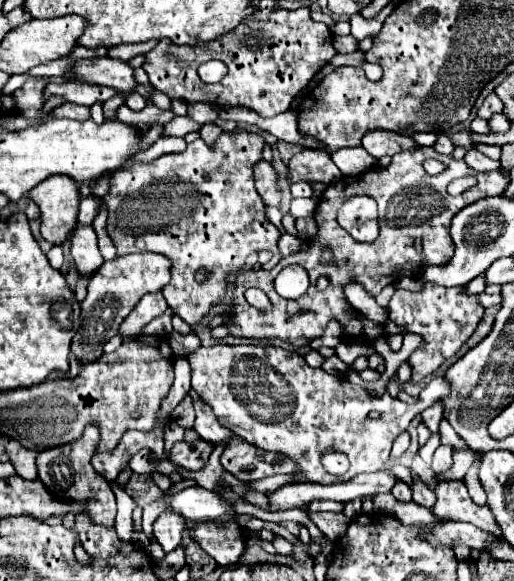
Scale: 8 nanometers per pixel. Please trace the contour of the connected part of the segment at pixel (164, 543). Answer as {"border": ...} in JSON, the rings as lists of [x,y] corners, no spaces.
{"border":[[[170,510],[162,512],[154,522],[154,536],[164,552],[172,552],[180,544],[184,530],[186,530],[186,520]]]}

